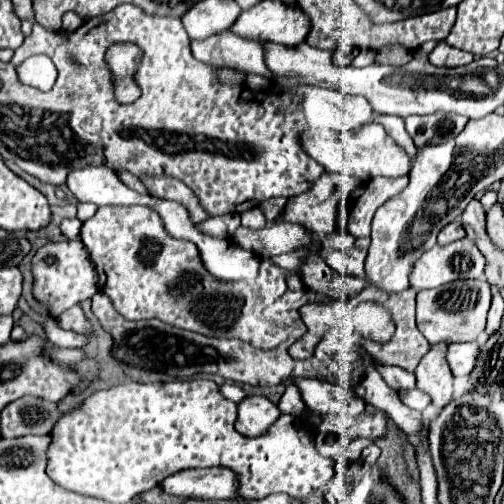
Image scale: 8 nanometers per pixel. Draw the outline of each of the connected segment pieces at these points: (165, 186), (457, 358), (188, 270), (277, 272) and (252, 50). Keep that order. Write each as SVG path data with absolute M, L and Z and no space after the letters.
M158 176L156 180L142 180L142 182L152 192L152 196L166 198L166 200L176 200L182 206L186 206L192 222L200 222L200 220L208 218L208 214L198 206L198 200L196 200L194 192L184 182L180 182L172 176L166 176L166 178Z
M466 342L466 344L450 344L446 350L446 362L454 376L466 376L472 370L478 342Z
M102 206L98 212L82 224L80 238L90 252L90 258L100 276L100 292L106 294L116 312L120 312L128 320L144 320L158 318L170 326L192 330L204 336L216 338L238 338L254 348L274 348L288 332L284 326L272 324L260 316L260 308L256 308L256 294L246 282L222 282L214 276L208 276L206 268L200 264L198 248L188 240L172 240L164 234L164 226L156 212L144 206Z
M270 260L260 264L260 274L256 278L256 286L260 288L264 304L272 304L276 298L280 298L286 292L286 282L284 282L286 274L290 274L290 272L276 268Z
M220 32L202 42L192 42L192 56L210 66L226 66L246 74L260 74L270 82L276 82L276 74L266 66L264 46L252 40L244 40L230 32Z

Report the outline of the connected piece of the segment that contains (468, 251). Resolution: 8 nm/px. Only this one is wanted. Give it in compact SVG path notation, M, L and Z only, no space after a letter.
M468 238L456 240L446 246L434 246L416 262L410 276L410 286L414 290L438 288L454 280L480 278L484 274L486 258Z

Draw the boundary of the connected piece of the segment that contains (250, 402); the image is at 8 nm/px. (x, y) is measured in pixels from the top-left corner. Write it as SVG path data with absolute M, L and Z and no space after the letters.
M248 396L238 404L236 430L244 436L260 436L264 426L270 426L278 416L280 410L272 400L266 396Z

